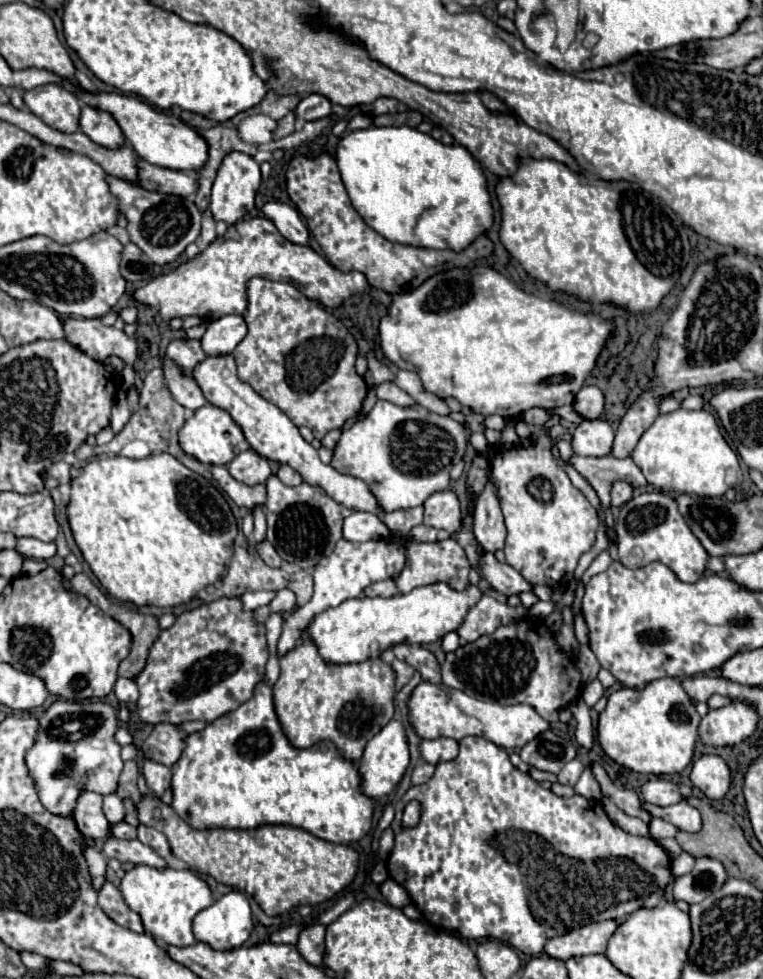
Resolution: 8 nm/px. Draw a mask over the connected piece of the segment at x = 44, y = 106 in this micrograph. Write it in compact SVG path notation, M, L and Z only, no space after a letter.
M48 83L24 91L24 103L38 119L58 131L74 133L80 127L80 99L62 85Z

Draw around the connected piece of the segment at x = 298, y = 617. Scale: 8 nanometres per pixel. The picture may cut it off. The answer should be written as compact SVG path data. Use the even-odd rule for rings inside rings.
M340 539L334 551L322 557L320 563L316 565L314 597L304 607L298 607L290 615L286 615L284 625L282 625L282 635L278 639L278 657L284 657L290 649L296 647L296 643L306 635L308 625L314 621L314 615L320 615L328 607L338 607L346 599L360 597L362 591L376 581L396 579L404 567L406 567L406 545L404 543L394 543L390 539L350 543L348 539Z

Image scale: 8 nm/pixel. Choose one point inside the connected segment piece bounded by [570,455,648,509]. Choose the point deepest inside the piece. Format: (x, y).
(601, 472)

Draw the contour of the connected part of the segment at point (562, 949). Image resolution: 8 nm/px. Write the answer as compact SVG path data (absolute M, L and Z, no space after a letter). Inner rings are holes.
M598 921L590 923L586 927L568 931L566 935L554 937L546 943L544 953L554 959L570 959L570 957L580 957L580 955L594 955L594 953L604 953L606 943L610 935L616 929L616 921Z

